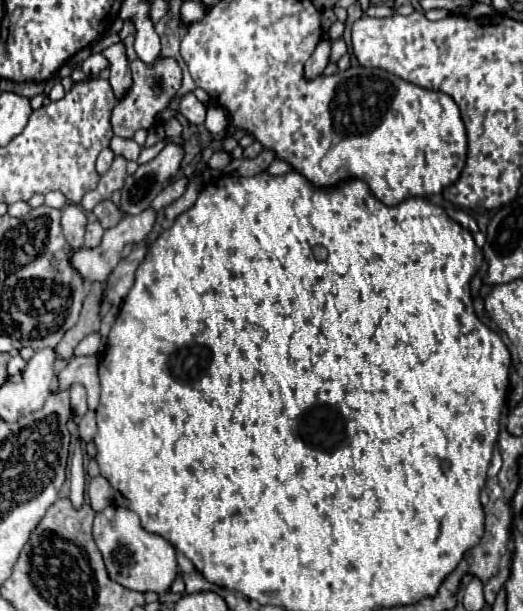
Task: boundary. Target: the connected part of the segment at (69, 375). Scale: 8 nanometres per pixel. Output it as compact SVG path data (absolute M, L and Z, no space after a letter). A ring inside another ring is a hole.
M74 357L68 365L56 375L54 391L66 391L70 385L80 383L88 391L88 409L94 411L98 407L100 397L100 381L98 381L98 357Z

